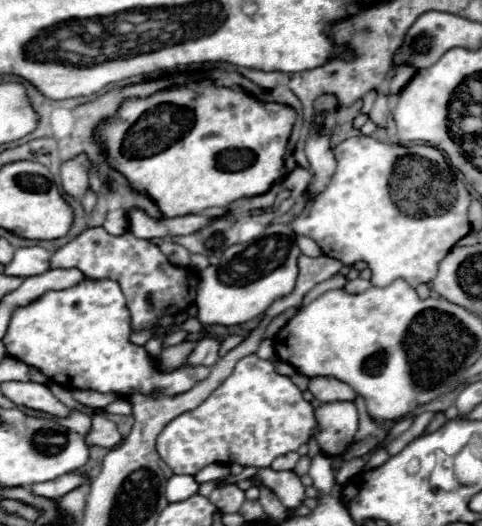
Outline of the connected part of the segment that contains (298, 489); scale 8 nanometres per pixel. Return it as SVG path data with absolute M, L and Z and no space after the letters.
M259 468L253 480L259 480L259 486L269 488L285 508L297 508L305 500L305 486L301 484L299 476L291 470L275 472L271 468Z

